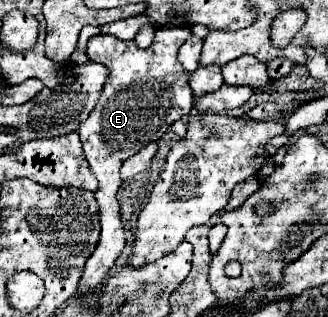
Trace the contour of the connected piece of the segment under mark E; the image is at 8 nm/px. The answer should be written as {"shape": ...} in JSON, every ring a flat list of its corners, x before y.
{"shape":[[158,27,152,45,146,47,146,49,140,49,136,45,136,41,120,41,120,39,116,39,112,35,96,35,96,37,90,37,88,39,86,53,88,53,90,61,108,67,108,79,106,79,106,83,102,87,102,93,98,97,96,107,90,111,88,119,78,129,80,139,82,139,82,145,84,145,86,161,88,161,90,169,92,169,92,173,98,179,98,191,94,195,96,195,96,201,98,201,98,207,100,207,100,225,102,225,102,233,100,233,100,241,96,245,96,251,88,259,88,263,84,267,84,275,82,275,82,279,78,283,80,297,90,295,90,293,96,295,96,297,100,295,104,277,108,275,108,271,112,269,114,261,120,257,120,253,122,253,122,249,126,245,124,227,120,223,120,205,118,205,118,199,116,199,116,191,118,191,118,187,122,183,120,173,118,173,120,165,130,155,134,155,142,147,146,147,148,143,158,141,178,119,190,115,190,111,194,107,194,95,192,95,190,85,188,85,188,77,190,75,184,71,184,67,180,67,180,61,176,57,180,45,190,35,192,35,192,31,188,27]]}

